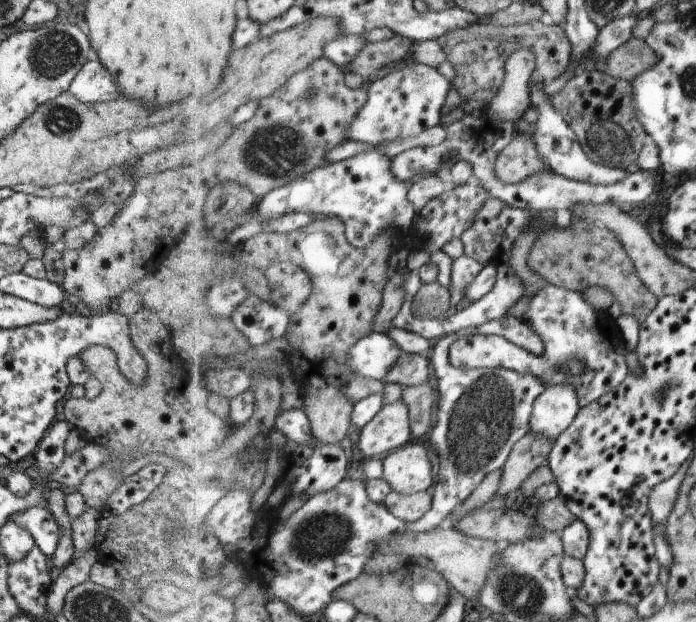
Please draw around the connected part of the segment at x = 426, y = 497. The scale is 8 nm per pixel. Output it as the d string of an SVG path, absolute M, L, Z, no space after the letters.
M392 491L384 504L396 518L411 523L419 521L429 513L434 504L434 494L423 491L422 493L405 495L398 491Z

